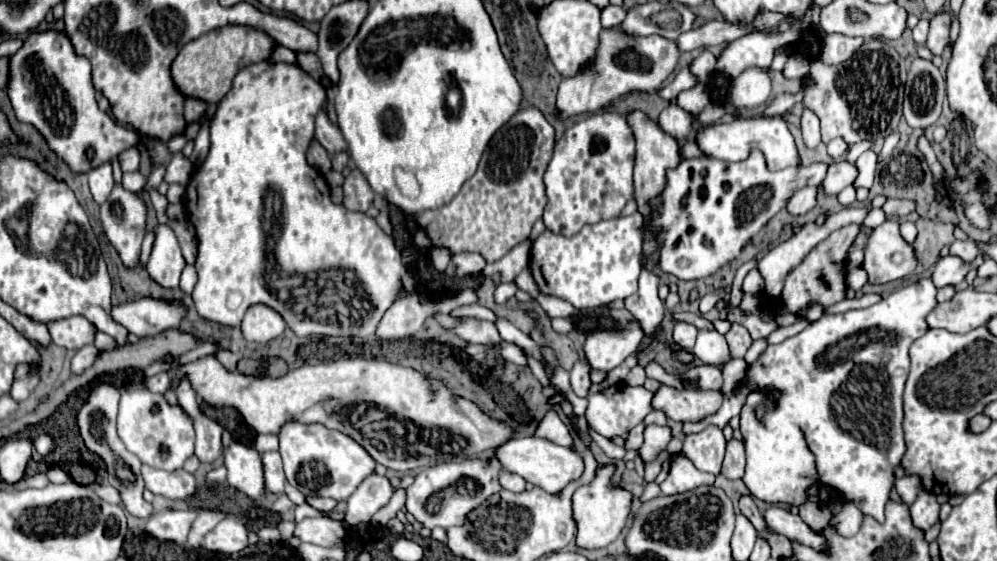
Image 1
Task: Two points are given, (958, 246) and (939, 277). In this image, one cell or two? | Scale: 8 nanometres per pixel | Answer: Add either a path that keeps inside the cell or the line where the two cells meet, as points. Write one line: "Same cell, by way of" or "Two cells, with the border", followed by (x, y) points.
Two cells, with the border (950, 255), (952, 255), (953, 257), (961, 258), (961, 261), (970, 263), (974, 262), (974, 260), (980, 254)

